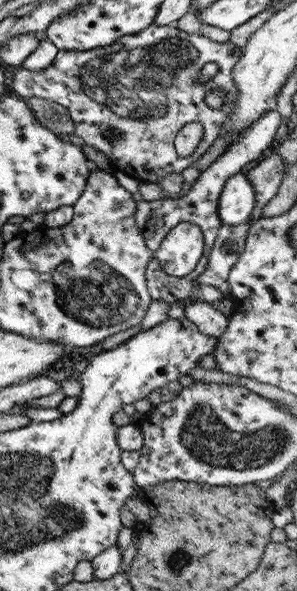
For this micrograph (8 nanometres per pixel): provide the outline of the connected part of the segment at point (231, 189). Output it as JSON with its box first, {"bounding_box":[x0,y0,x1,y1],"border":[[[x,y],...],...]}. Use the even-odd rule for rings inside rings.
{"bounding_box":[217,173,254,226],"border":[[[236,173],[229,177],[218,197],[217,215],[221,226],[246,222],[254,203],[254,193],[245,174]]]}

